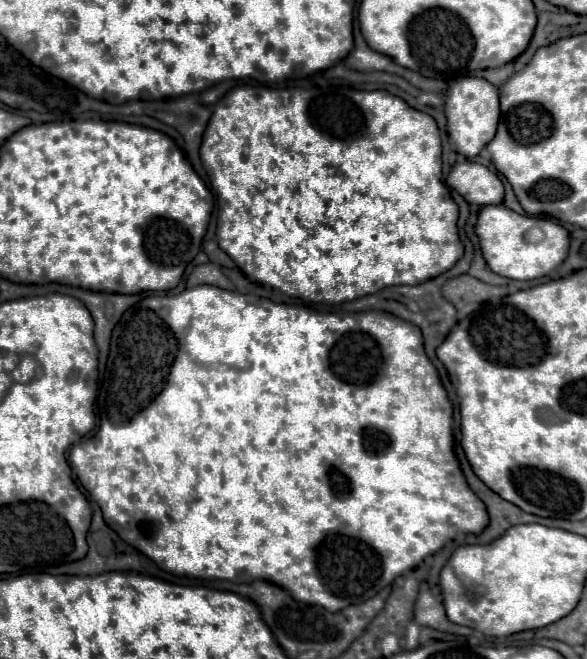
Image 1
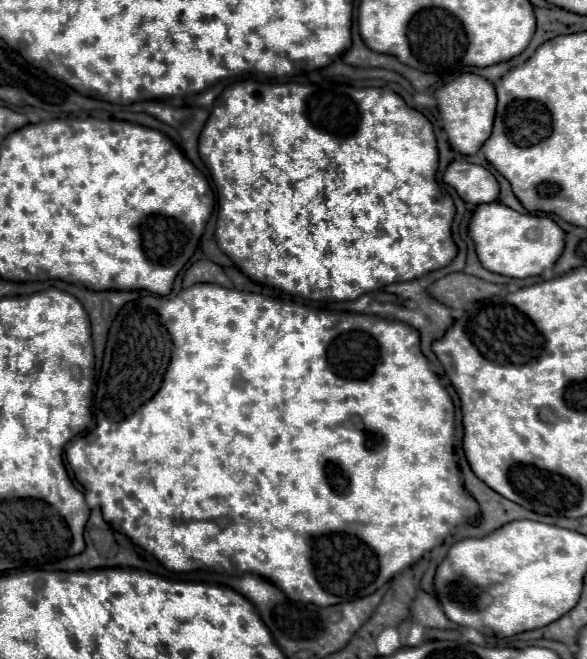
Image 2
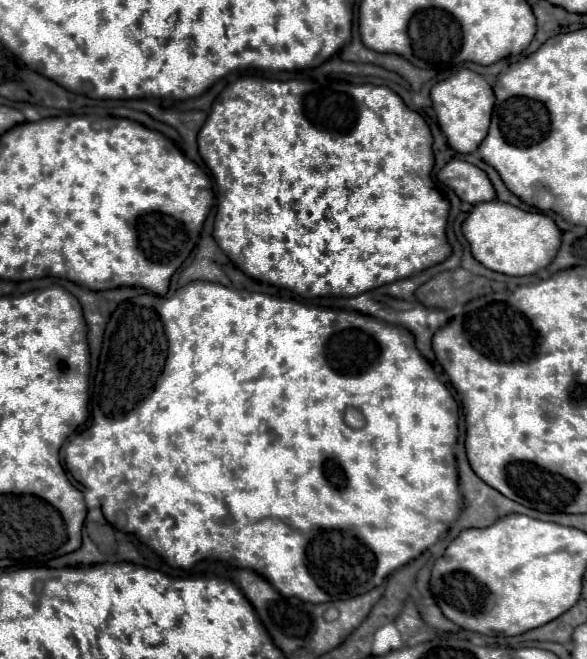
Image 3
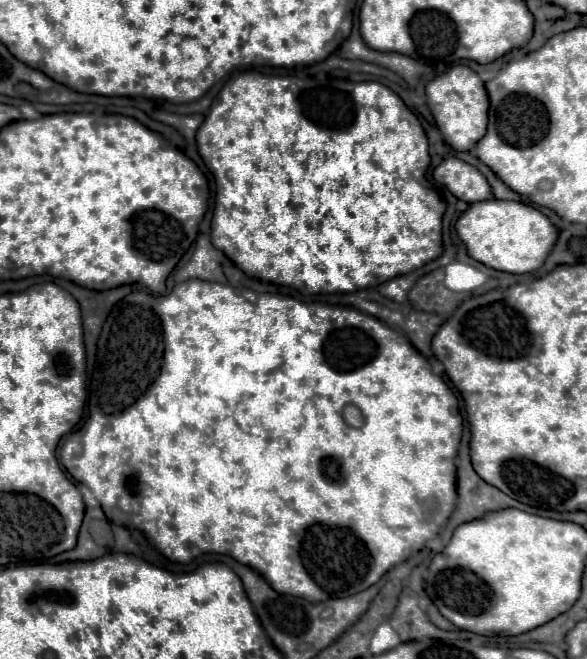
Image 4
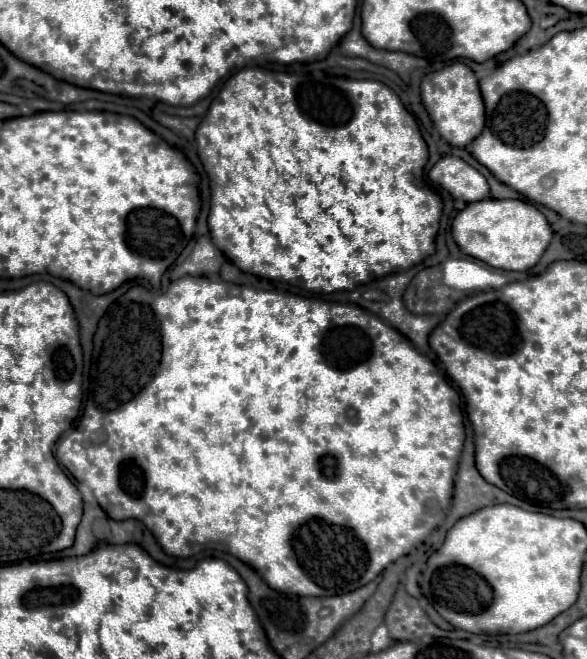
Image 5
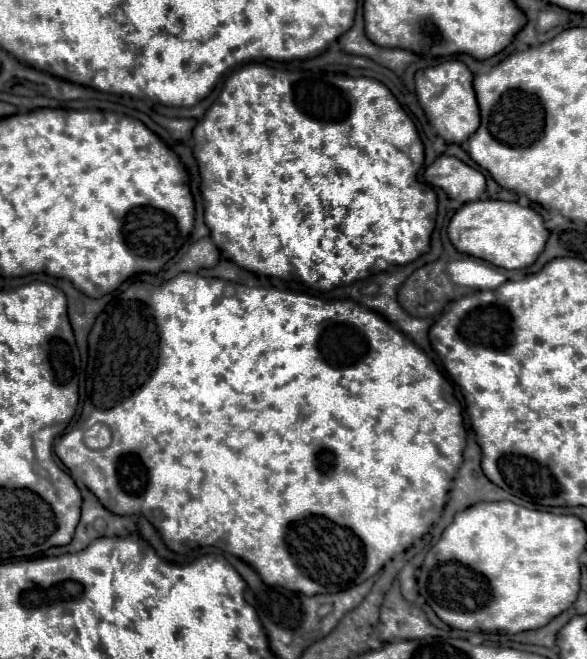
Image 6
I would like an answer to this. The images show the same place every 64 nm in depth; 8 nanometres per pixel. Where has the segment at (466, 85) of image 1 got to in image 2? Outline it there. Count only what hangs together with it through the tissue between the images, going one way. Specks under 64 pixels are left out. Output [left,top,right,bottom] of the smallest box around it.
[434,72,496,154]

